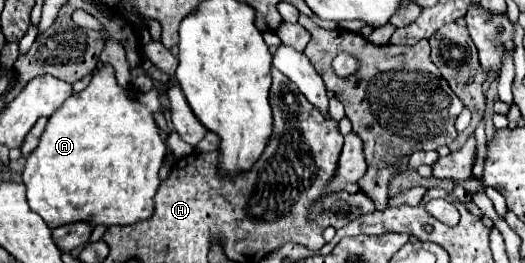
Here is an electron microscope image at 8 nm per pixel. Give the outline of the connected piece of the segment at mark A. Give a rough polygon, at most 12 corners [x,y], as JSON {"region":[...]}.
{"region":[[105,65],[27,157],[49,229],[135,225],[167,147],[157,91]]}

